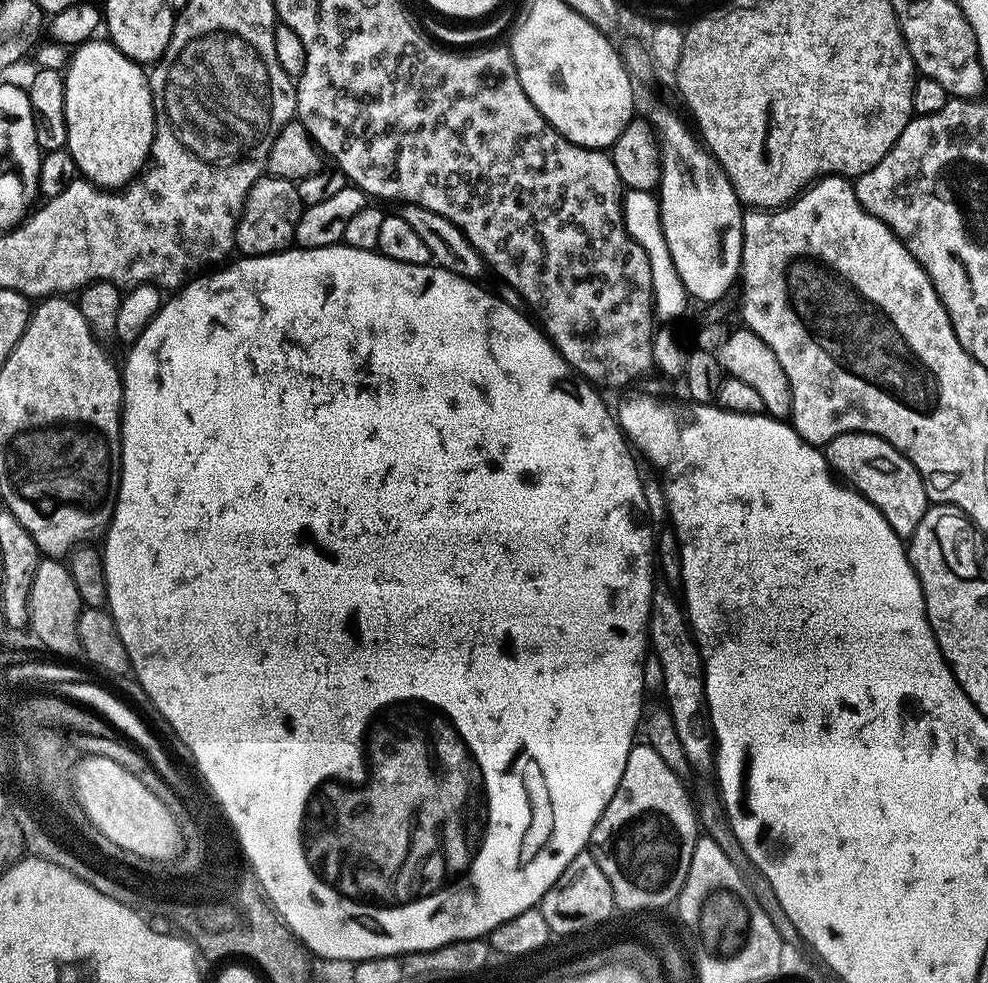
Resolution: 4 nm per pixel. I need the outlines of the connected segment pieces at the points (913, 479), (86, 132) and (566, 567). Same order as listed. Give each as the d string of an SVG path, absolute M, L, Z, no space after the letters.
M847 432L838 434L838 438L823 445L822 451L829 465L839 475L841 472L845 476L843 479L851 487L862 493L871 504L878 506L882 518L890 522L894 534L901 538L910 538L914 530L918 530L918 522L922 522L930 506L928 491L918 470L914 470L912 463L898 450L894 450L890 442L874 434Z
M93 38L75 45L70 63L64 72L66 98L66 130L69 154L74 158L77 173L99 188L120 188L128 184L145 169L152 155L156 133L156 115L152 105L152 91L148 85L148 72L136 64L107 38Z
M341 242L341 243L338 243L338 244L331 244L331 245L330 245L330 246L326 246L326 247L325 247L325 248L301 248L301 247L299 247L299 246L293 246L293 247L291 247L291 248L289 248L289 249L287 249L287 250L285 250L285 251L282 251L282 252L271 252L271 253L270 253L270 255L269 255L269 256L246 256L246 255L241 255L241 256L240 256L240 257L239 257L239 258L236 258L236 259L233 259L233 260L232 260L232 261L231 261L231 262L228 262L228 263L225 263L225 264L224 264L224 265L223 265L223 266L220 266L220 267L217 267L217 268L216 268L216 269L215 269L215 270L212 270L212 271L209 271L209 272L208 272L208 273L207 273L207 274L201 274L201 275L199 275L199 276L197 276L197 277L195 277L195 278L193 278L193 279L191 279L191 280L189 280L189 281L188 281L188 283L187 283L187 284L185 284L185 285L184 285L184 287L183 287L183 288L181 288L181 289L179 289L179 290L176 290L176 291L173 291L173 292L172 292L172 293L171 293L171 295L169 295L169 296L172 296L172 297L170 297L170 298L169 298L169 300L168 300L168 297L167 297L167 299L165 299L165 300L164 300L164 301L163 301L163 303L161 303L161 305L160 305L160 309L159 309L159 310L158 310L158 314L154 314L154 318L153 318L153 319L152 319L152 320L151 320L151 321L150 321L150 323L149 323L149 324L148 324L148 325L147 325L147 326L146 326L146 330L142 330L142 334L141 334L141 335L140 335L140 336L139 336L139 338L137 338L137 339L136 339L136 340L135 340L135 341L134 341L134 343L132 343L132 345L131 345L131 346L130 346L130 347L129 347L129 348L128 348L128 349L127 349L127 352L128 352L128 357L126 357L126 358L125 358L125 360L124 360L124 364L123 364L123 360L122 360L122 379L123 379L123 382L124 382L124 407L123 407L123 409L122 409L122 411L121 411L121 413L120 413L120 485L119 485L119 486L118 486L118 490L117 490L117 491L116 491L116 505L115 505L115 506L114 506L114 510L113 510L113 511L112 511L112 521L110 521L110 523L109 523L109 524L108 524L108 530L107 530L107 532L105 532L105 533L104 533L104 535L103 535L103 537L102 537L102 555L103 555L103 557L104 557L104 577L105 577L105 578L106 578L106 594L107 594L107 595L108 595L108 602L107 602L107 605L106 605L106 610L107 610L107 611L108 611L108 613L110 613L110 615L112 615L112 621L113 621L113 622L114 622L114 626L115 626L115 627L116 627L116 629L117 629L117 630L118 630L118 638L122 638L122 646L126 646L126 654L127 654L127 655L128 655L128 662L129 662L129 665L130 665L130 672L131 672L131 675L132 675L132 676L133 676L133 677L134 677L134 679L135 679L135 680L136 680L136 681L137 681L137 682L138 682L138 683L140 683L140 684L141 684L141 688L142 688L142 690L144 690L144 691L145 691L145 692L146 692L146 694L147 694L147 695L148 695L148 696L149 696L149 698L150 698L150 702L151 702L151 703L152 703L152 704L153 704L153 705L154 705L154 706L156 706L156 707L157 707L157 710L158 710L158 711L160 711L160 720L161 720L161 721L163 721L163 723L165 723L165 722L166 722L166 723L168 723L168 724L169 724L169 726L170 726L170 727L172 727L172 728L173 728L173 730L174 730L174 731L176 731L176 736L177 736L177 738L178 738L178 739L180 739L180 740L181 740L181 742L182 742L182 743L184 743L184 744L185 744L185 746L186 746L186 747L188 747L188 752L189 752L189 754L190 754L190 755L192 755L192 760L193 760L193 762L194 762L194 763L196 763L196 766L197 766L197 768L198 768L198 769L199 769L199 770L200 770L200 773L199 773L199 777L200 777L200 778L201 778L201 779L202 779L202 780L204 780L204 779L209 779L209 780L212 780L212 789L213 789L213 790L214 790L214 792L215 792L215 794L217 794L217 795L218 795L218 796L220 796L220 798L221 798L221 801L222 801L222 802L223 802L223 809L224 809L224 810L226 810L226 811L227 811L227 812L228 812L228 814L229 814L229 815L230 815L230 818L231 818L231 819L233 819L233 820L236 820L236 829L237 829L237 830L238 830L238 840L239 840L239 841L240 841L240 842L242 842L242 843L243 843L243 844L244 844L244 849L246 849L246 858L250 858L250 859L252 859L252 868L253 868L253 872L254 872L254 874L255 874L255 875L256 875L256 880L257 880L257 881L258 881L258 883L260 883L260 889L261 889L261 891L262 891L262 892L263 892L263 893L264 893L264 895L265 895L265 896L266 896L266 897L267 897L267 901L268 901L268 903L269 903L269 904L270 904L270 905L271 905L271 909L272 909L272 910L273 910L273 912L275 912L275 913L276 913L276 915L277 915L277 916L278 916L278 917L279 917L279 918L280 918L280 920L282 920L282 921L283 921L283 923L284 923L284 924L285 924L285 925L286 925L286 927L288 927L288 929L289 929L289 931L291 931L291 932L292 932L292 935L293 935L293 936L295 936L295 937L296 937L296 939L297 939L297 940L298 940L298 941L299 941L299 942L300 942L300 944L302 944L302 945L303 945L303 946L304 946L304 948L305 948L305 949L307 949L307 951L308 951L308 952L309 952L309 953L311 953L311 955L312 955L312 956L313 956L313 957L314 957L314 955L316 955L316 956L321 956L321 958L322 958L322 960L321 960L321 961L324 961L324 962L331 962L331 961L334 961L334 960L346 960L346 961L353 961L353 962L355 962L355 961L357 961L357 960L369 960L369 959L370 959L370 958L378 958L378 957L379 957L379 956L403 956L403 955L405 955L405 954L407 954L407 953L410 953L410 952L429 952L429 951L430 951L430 950L434 950L434 949L435 949L435 948L441 948L441 947L442 947L442 946L446 946L446 945L447 945L447 944L449 944L449 943L450 943L450 942L458 942L458 941L459 941L459 940L478 940L478 939L481 939L481 938L484 938L484 937L487 937L487 935L488 935L488 933L490 933L490 932L493 932L493 931L494 931L494 930L495 930L495 929L496 929L496 928L497 928L497 927L498 927L498 926L502 926L502 922L510 922L510 918L518 918L518 914L522 914L522 913L523 913L523 912L525 912L525 911L526 911L526 910L530 910L530 909L531 909L531 908L534 908L534 907L537 907L537 905L539 905L539 903L540 903L540 901L541 901L541 900L543 900L543 899L544 899L544 895L545 895L545 894L546 894L546 893L548 893L548 891L549 891L549 890L550 890L550 886L554 886L554 882L558 882L558 878L559 878L559 877L560 877L560 875L561 875L561 874L562 874L562 870L566 870L566 866L570 866L570 862L574 862L574 858L578 858L578 854L579 854L579 853L580 853L580 852L582 852L582 851L585 851L585 849L587 849L587 848L588 848L588 847L589 847L589 844L590 844L590 841L591 841L591 839L592 839L592 831L593 831L593 830L594 830L594 826L595 826L595 825L596 825L596 823L597 823L597 822L598 822L598 818L602 818L602 810L606 810L606 806L607 806L607 805L608 805L608 803L609 803L609 802L610 802L610 798L614 798L614 790L618 790L618 782L622 782L622 770L626 770L626 758L630 758L630 750L631 750L631 749L632 749L632 745L633 745L633 744L635 744L635 743L637 743L637 740L638 740L638 729L639 729L639 728L640 728L640 727L641 727L641 724L642 724L642 717L643 717L643 716L644 716L644 715L645 715L645 712L646 712L646 707L645 707L645 708L644 708L644 692L645 692L645 693L646 693L646 685L645 685L645 682L644 682L644 666L645 666L645 663L646 663L646 657L647 657L647 656L648 656L648 655L649 655L649 652L650 652L650 637L649 637L649 635L648 635L648 623L649 623L649 622L650 622L650 618L651 618L651 617L652 617L652 593L653 593L653 591L654 591L654 589L655 589L655 588L656 588L656 587L657 587L657 584L658 584L658 581L656 581L656 568L657 568L657 572L658 572L658 559L657 559L657 537L656 537L656 536L655 536L655 535L654 535L654 529L653 529L653 530L652 530L652 528L651 528L651 526L650 526L650 525L648 525L648 516L647 516L647 512L648 512L648 496L647 496L647 494L646 494L646 493L644 493L644 480L643 480L643 478L642 478L642 477L640 477L640 468L639 468L639 466L638 466L638 465L636 465L636 460L635 460L635 458L636 458L636 459L637 459L637 457L636 457L636 456L635 456L635 455L634 455L634 448L633 448L633 445L632 445L632 444L631 444L631 443L630 443L630 441L629 441L629 439L628 439L628 437L627 437L627 436L625 436L625 435L624 435L624 432L623 432L623 430L622 430L622 429L620 429L620 422L619 422L619 420L617 420L617 419L616 419L616 417L615 417L615 415L612 415L612 414L610 414L610 412L609 412L609 409L608 409L608 412L607 412L607 410L606 410L606 409L604 409L604 408L600 408L600 396L599 396L599 394L598 394L598 393L596 393L596 392L592 392L592 391L596 391L596 390L594 390L594 388L593 388L593 385L592 385L592 384L591 384L591 383L588 383L588 382L586 382L586 381L585 381L585 379L584 379L584 377L583 377L583 376L581 376L581 375L579 375L579 374L578 374L578 373L577 373L577 371L576 371L576 369L574 369L574 368L569 368L569 366L568 366L568 363L567 363L567 362L566 362L566 358L565 358L565 357L564 357L564 356L563 356L563 354L561 354L561 353L560 353L560 352L557 352L557 351L555 351L555 350L554 350L554 345L553 345L553 343L552 343L552 341L551 341L551 340L550 340L550 339L549 339L549 338L548 338L548 336L547 336L547 335L546 335L546 333L545 333L545 331L544 331L544 329L543 329L543 327L541 327L541 325L540 325L540 324L539 324L539 323L537 323L537 321L536 321L536 320L535 320L535 319L533 319L533 317L532 317L532 316L531 316L531 315L528 315L528 316L529 316L529 317L528 317L528 316L523 316L523 314L522 314L522 313L520 313L520 312L519 312L519 310L518 310L518 309L516 309L516 308L515 308L515 306L514 306L514 305L512 305L512 304L507 304L507 302L506 302L506 301L504 301L504 300L503 300L503 298L502 298L502 297L500 297L500 296L488 296L488 292L487 292L487 290L486 290L486 289L484 289L484 288L483 288L483 286L482 286L482 285L483 285L483 283L480 283L480 282L477 282L477 281L475 281L475 280L465 280L465 279L463 279L463 278L457 278L457 276L456 276L456 275L454 275L454 273L453 273L453 272L451 272L451 271L450 271L450 270L446 270L446 269L445 269L445 268L441 268L441 267L439 267L439 266L437 266L437 265L436 265L436 264L435 264L435 263L432 263L432 262L429 262L429 263L426 263L426 264L411 264L411 263L410 263L410 262L394 262L394 258L386 258L386 257L385 257L385 256L383 256L383 255L382 255L382 254L381 254L381 253L380 253L380 251L378 251L378 250L377 250L377 251L374 251L374 252L371 252L371 251L370 251L370 250L354 250L354 249L353 249L353 248L352 248L352 247L351 247L351 246L350 246L350 245L348 245L348 244L345 244L345 243L343 243L343 242Z

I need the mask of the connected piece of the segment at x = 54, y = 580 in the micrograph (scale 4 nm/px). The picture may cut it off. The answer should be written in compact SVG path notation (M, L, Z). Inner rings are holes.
M44 558L41 559L38 570L34 570L34 586L30 586L30 606L28 607L28 628L30 632L40 639L40 644L44 648L49 648L51 655L56 658L64 658L60 656L72 656L77 655L80 652L80 639L78 638L78 618L80 617L82 611L82 605L80 602L80 595L78 594L78 586L74 586L74 578L70 574L67 563L60 558Z

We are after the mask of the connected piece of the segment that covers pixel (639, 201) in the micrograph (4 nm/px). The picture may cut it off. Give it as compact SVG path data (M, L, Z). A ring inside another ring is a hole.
M628 190L623 193L624 225L630 234L646 250L646 258L650 258L652 271L652 302L657 317L664 320L676 320L690 305L690 297L686 286L682 286L682 278L678 278L678 270L674 266L674 258L670 258L670 246L666 242L666 234L662 230L660 202L652 192L646 190Z

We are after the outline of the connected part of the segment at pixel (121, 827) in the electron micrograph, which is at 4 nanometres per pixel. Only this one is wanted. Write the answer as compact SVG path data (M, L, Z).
M101 754L84 756L78 762L76 760L70 772L70 785L75 803L80 803L81 810L88 815L84 815L87 823L122 850L157 862L181 855L182 839L180 829L172 817L173 809L111 756Z

